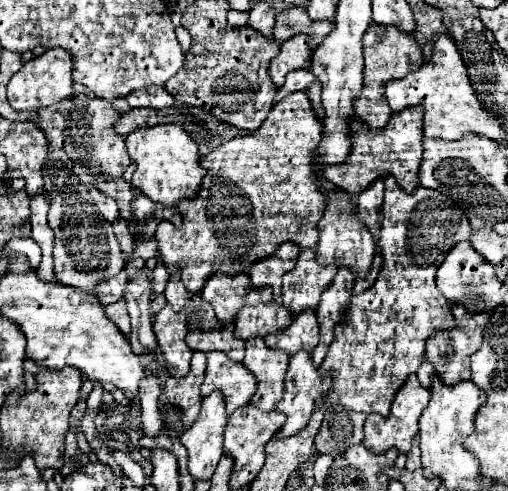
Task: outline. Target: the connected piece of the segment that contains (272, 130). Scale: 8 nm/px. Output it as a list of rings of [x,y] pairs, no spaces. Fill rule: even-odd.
[[[291,93],[271,109],[255,133],[235,137],[201,159],[201,167],[207,171],[207,175],[203,177],[199,197],[179,203],[179,213],[183,217],[181,227],[161,223],[155,235],[161,263],[169,271],[181,269],[181,279],[191,295],[197,295],[205,281],[215,273],[249,273],[253,263],[271,257],[281,243],[291,241],[303,249],[313,249],[317,245],[317,225],[325,213],[325,197],[317,187],[311,159],[315,145],[321,141],[321,133],[323,125],[317,119],[309,99],[303,93]]]

